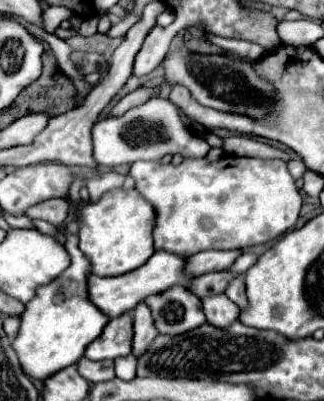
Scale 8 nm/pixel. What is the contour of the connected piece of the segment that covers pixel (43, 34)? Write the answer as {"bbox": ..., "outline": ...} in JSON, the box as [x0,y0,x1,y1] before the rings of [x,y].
{"bbox":[16,17,84,81],"outline":[[[16,17],[16,19],[18,19],[18,21],[22,23],[22,26],[24,26],[34,36],[40,37],[48,42],[50,49],[53,51],[57,59],[59,68],[66,76],[81,81],[84,80],[84,75],[82,73],[79,73],[74,63],[72,63],[72,60],[70,59],[72,49],[66,43],[66,41],[58,38],[54,33],[48,33],[43,29],[36,29],[36,27],[28,25],[28,23],[26,23],[24,19],[20,19],[20,17]]]}

